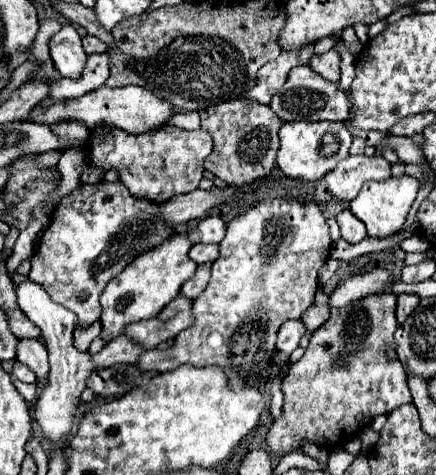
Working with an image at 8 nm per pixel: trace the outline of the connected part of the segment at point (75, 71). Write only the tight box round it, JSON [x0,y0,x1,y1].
[50,24,88,78]

